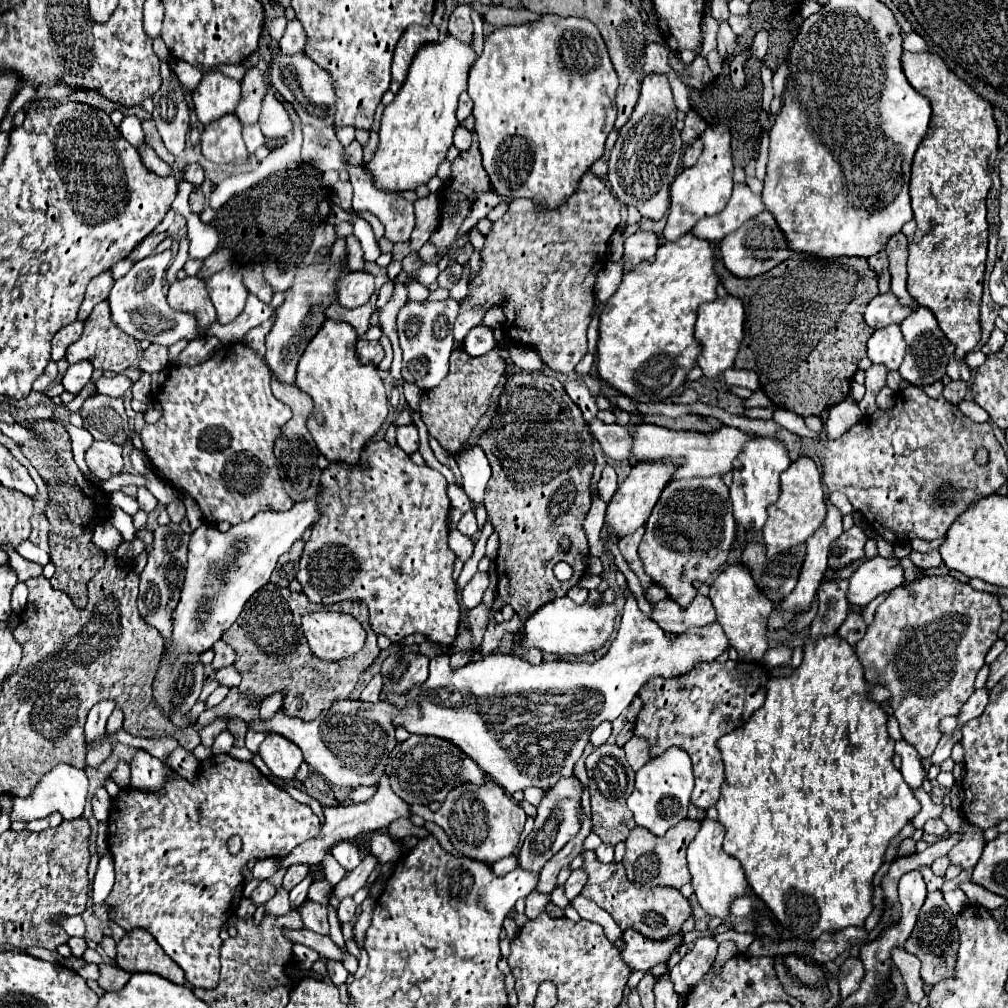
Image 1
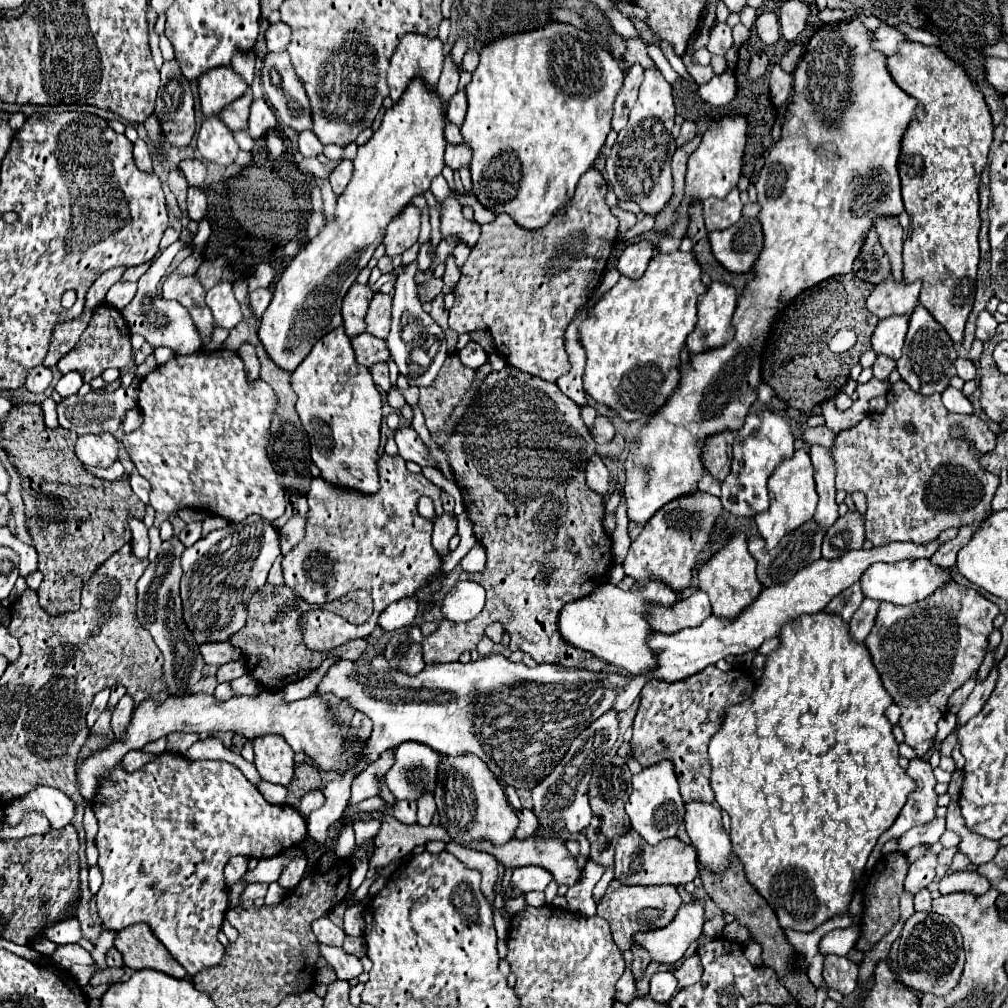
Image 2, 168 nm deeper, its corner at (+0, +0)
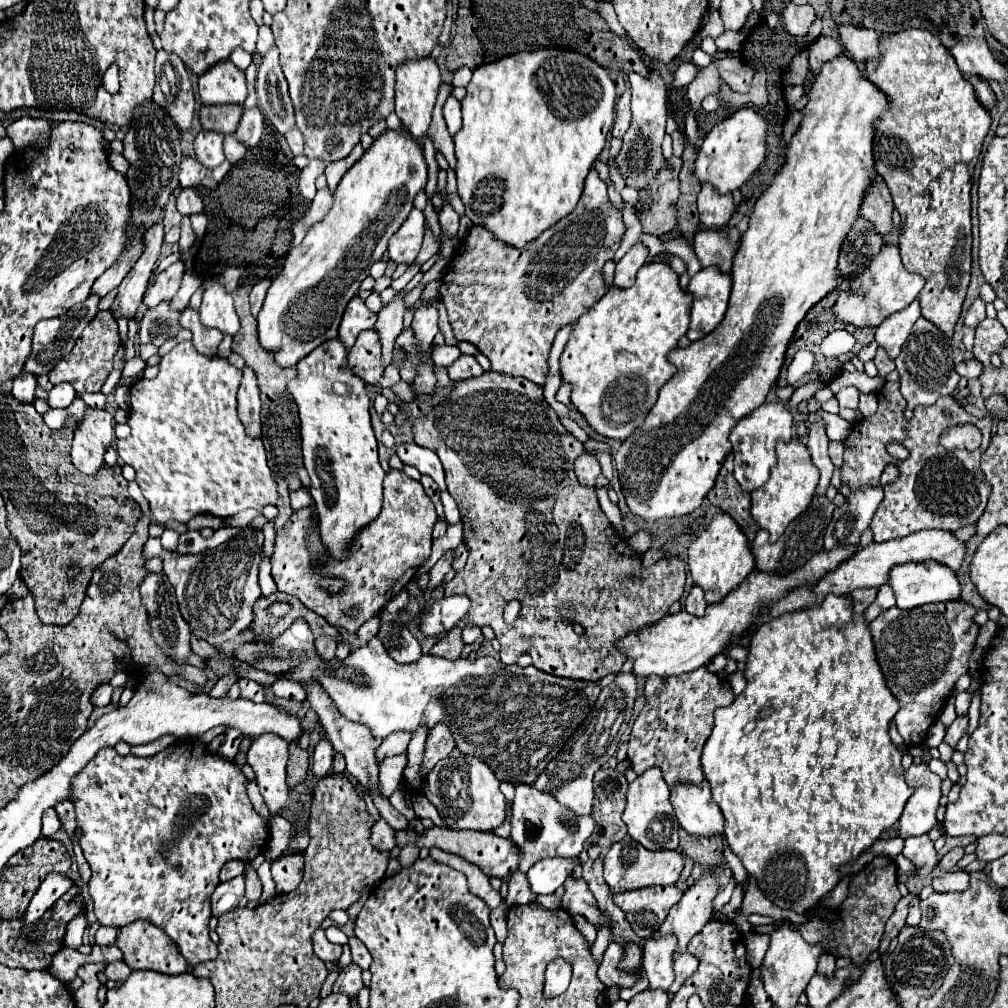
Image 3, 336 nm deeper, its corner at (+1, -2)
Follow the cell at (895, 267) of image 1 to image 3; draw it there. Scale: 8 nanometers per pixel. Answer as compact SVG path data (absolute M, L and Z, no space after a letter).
M877 179L877 187L873 187L873 191L869 191L869 195L865 197L865 207L861 207L861 217L873 223L879 235L887 235L893 229L893 221L891 221L893 209L895 207L887 185L879 183Z

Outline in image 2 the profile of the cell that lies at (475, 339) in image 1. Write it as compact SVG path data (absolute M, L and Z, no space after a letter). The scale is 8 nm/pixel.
M470 341L462 351L458 351L458 357L460 357L462 365L468 365L470 369L478 369L478 367L482 367L486 363L484 349L474 341Z

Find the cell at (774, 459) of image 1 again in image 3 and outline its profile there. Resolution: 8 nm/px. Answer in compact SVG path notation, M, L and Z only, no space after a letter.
M775 401L763 403L733 427L729 439L735 457L735 479L739 481L743 493L753 493L755 489L761 489L769 481L769 471L773 465L777 465L775 445L779 439L783 439L785 443L791 441L791 423L793 423L791 411L785 407L785 403Z

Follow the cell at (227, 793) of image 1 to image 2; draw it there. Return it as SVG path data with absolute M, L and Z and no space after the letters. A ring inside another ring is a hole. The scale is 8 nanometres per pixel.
M162 753L158 755L154 761L146 763L144 767L140 767L134 773L128 773L122 763L118 763L112 771L110 777L106 777L106 781L102 781L102 785L98 785L98 793L92 799L92 809L94 815L98 819L98 835L96 835L96 847L100 851L98 857L98 867L102 871L102 887L98 891L98 895L104 897L96 897L98 901L98 915L102 919L102 925L110 931L122 931L128 925L134 923L148 923L154 931L154 935L164 943L164 947L172 953L172 957L184 965L184 969L188 971L188 975L196 975L198 971L206 969L206 967L214 967L220 963L222 955L224 955L224 947L220 945L220 941L216 939L224 913L228 909L228 887L224 883L224 865L228 863L230 857L234 855L244 855L244 857L256 857L256 859L264 859L264 857L274 857L298 843L302 843L302 839L306 837L306 819L292 807L288 805L270 805L260 791L248 783L248 779L230 763L224 761L190 761L186 757L182 757L180 753ZM218 781L224 781L224 789L220 789ZM240 799L240 801L238 801ZM244 799L244 801L242 801Z

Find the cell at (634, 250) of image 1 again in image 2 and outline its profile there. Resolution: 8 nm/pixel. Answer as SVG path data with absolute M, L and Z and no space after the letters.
M638 241L624 249L618 259L618 271L630 279L640 279L654 255L654 245L650 241Z

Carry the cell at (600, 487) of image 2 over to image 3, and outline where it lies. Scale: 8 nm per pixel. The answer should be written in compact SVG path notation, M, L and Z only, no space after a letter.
M583 453L581 457L577 457L577 461L575 461L575 475L577 475L581 485L593 487L597 477L599 477L599 473L601 473L601 465L599 465L595 455Z

